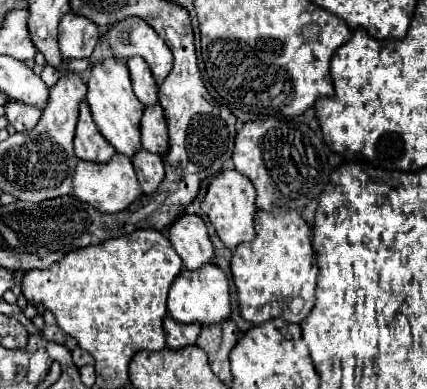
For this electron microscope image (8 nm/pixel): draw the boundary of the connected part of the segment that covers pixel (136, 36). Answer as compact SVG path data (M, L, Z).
M128 17L116 25L112 25L108 31L108 41L118 59L128 59L128 57L142 57L160 85L168 73L172 71L172 53L168 45L154 33L154 29L144 23L138 17Z

